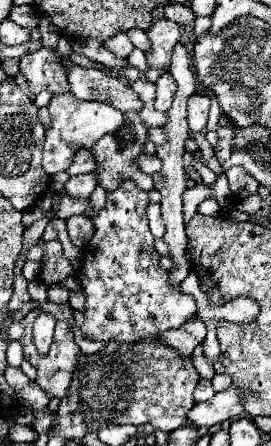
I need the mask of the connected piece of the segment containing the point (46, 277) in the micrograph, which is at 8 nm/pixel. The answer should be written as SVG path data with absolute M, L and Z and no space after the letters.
M39 240L37 242L43 248L43 258L41 258L41 268L39 268L39 280L47 286L63 282L69 274L73 274L73 268L69 264L69 260L63 256L63 248L61 242L51 240Z

